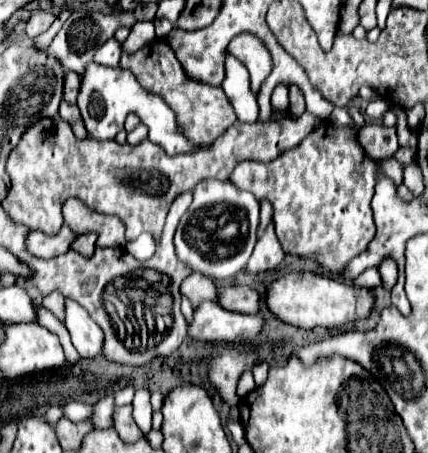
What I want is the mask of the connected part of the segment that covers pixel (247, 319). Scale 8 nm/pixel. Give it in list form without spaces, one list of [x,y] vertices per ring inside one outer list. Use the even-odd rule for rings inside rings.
[[[213,301],[201,303],[193,321],[187,325],[187,335],[195,341],[237,341],[245,337],[253,337],[261,331],[263,317],[261,315],[243,315],[225,311]]]

